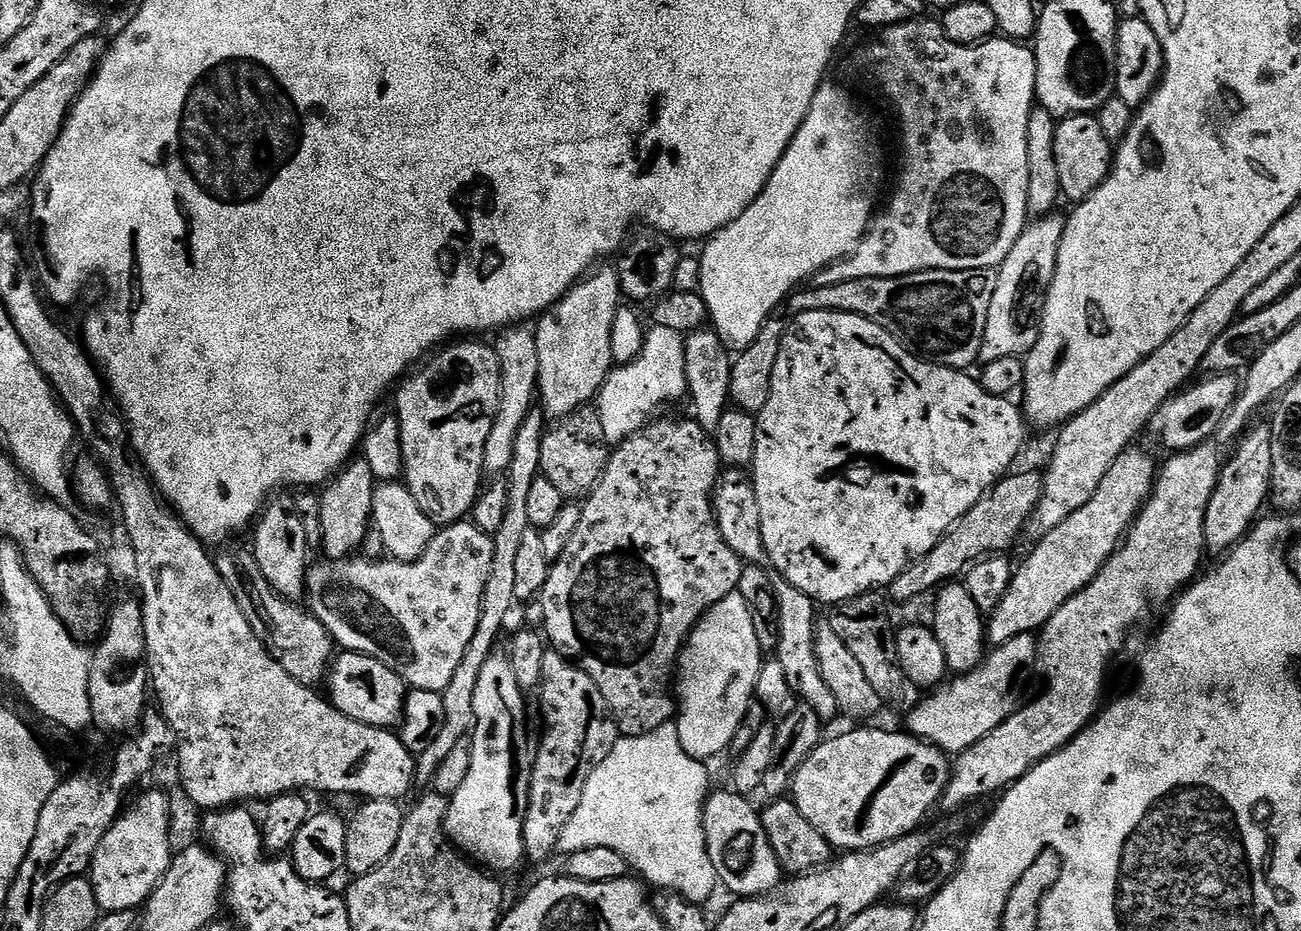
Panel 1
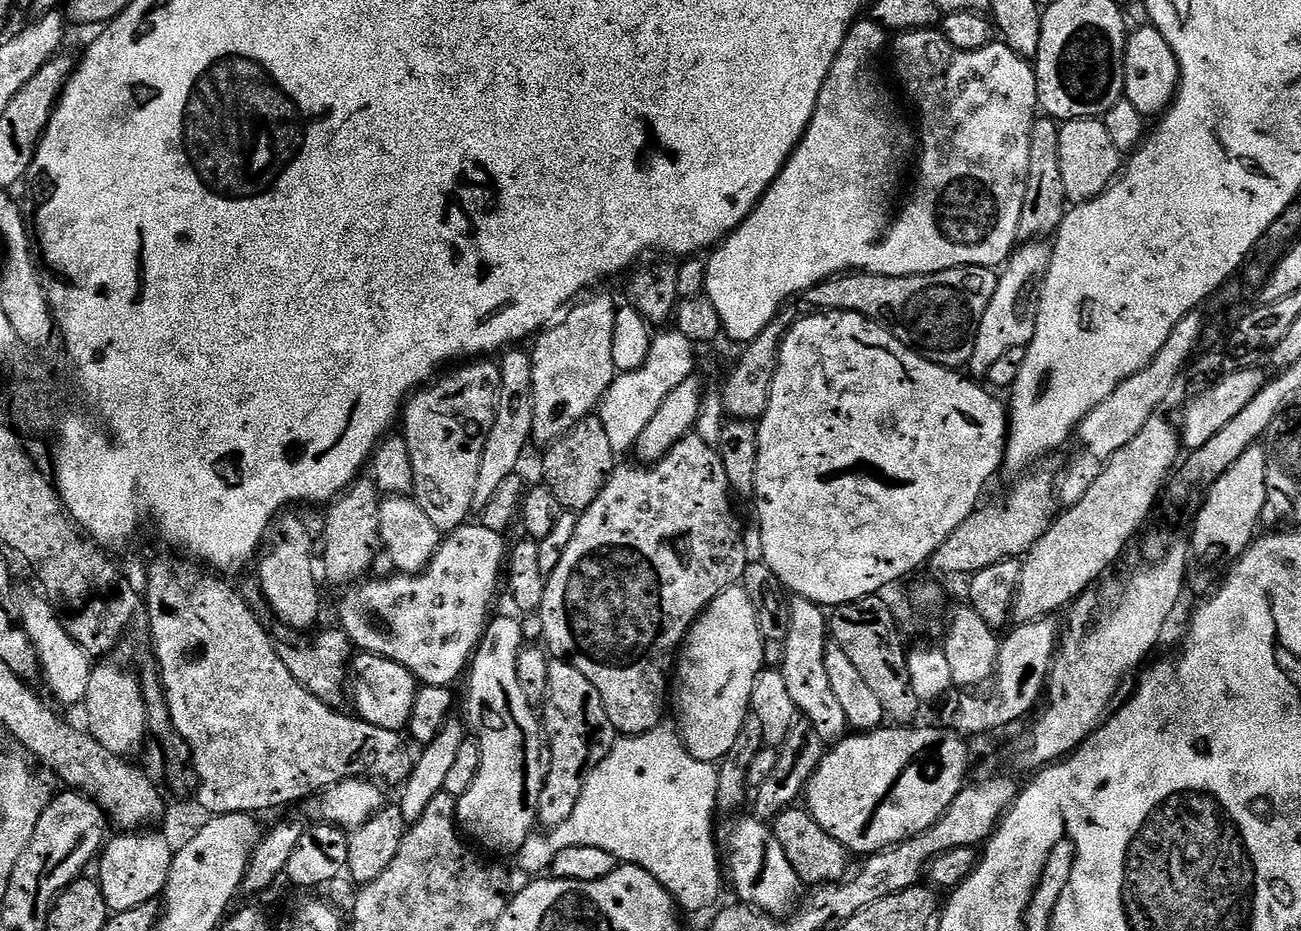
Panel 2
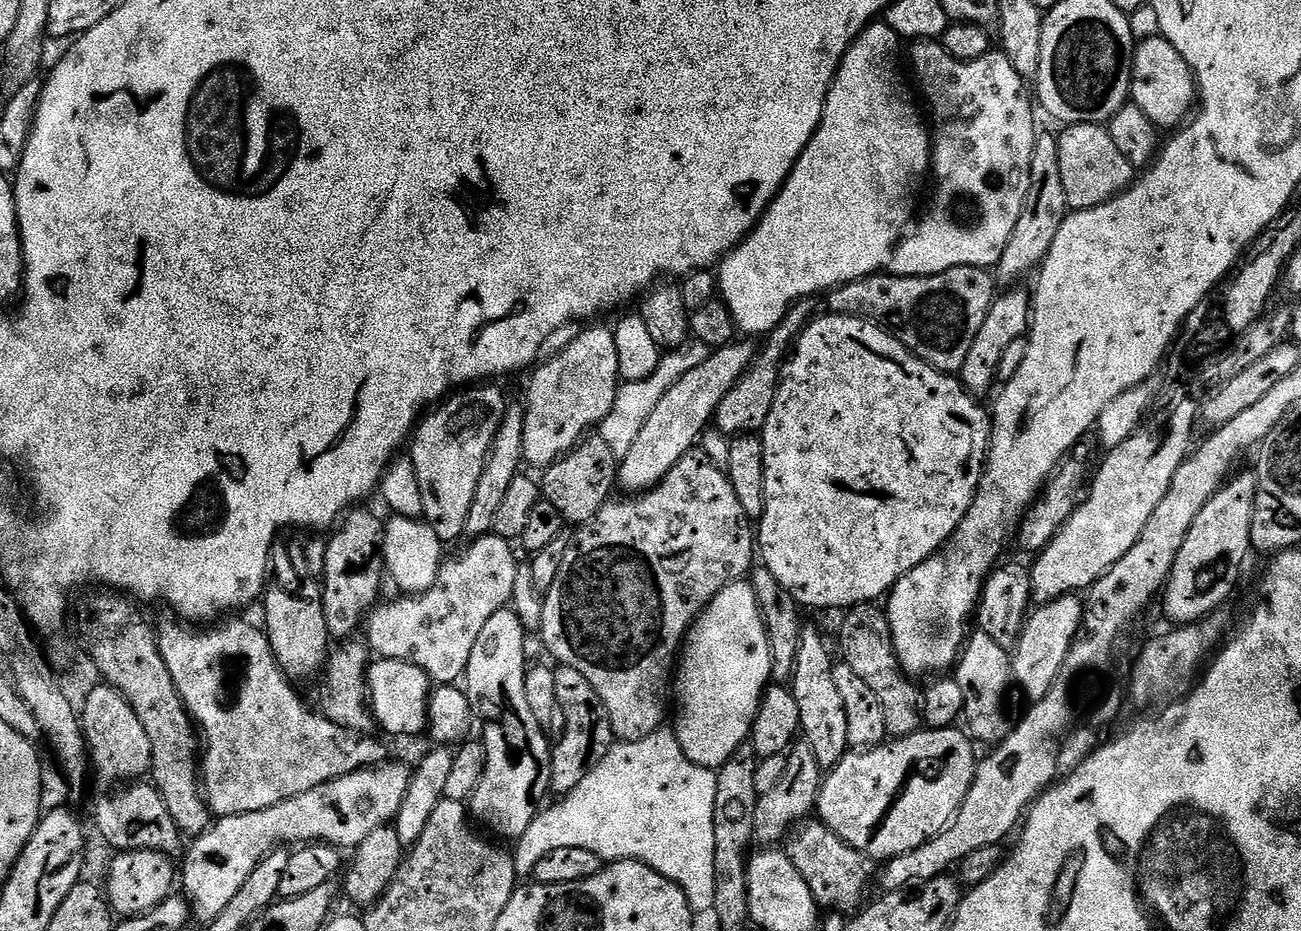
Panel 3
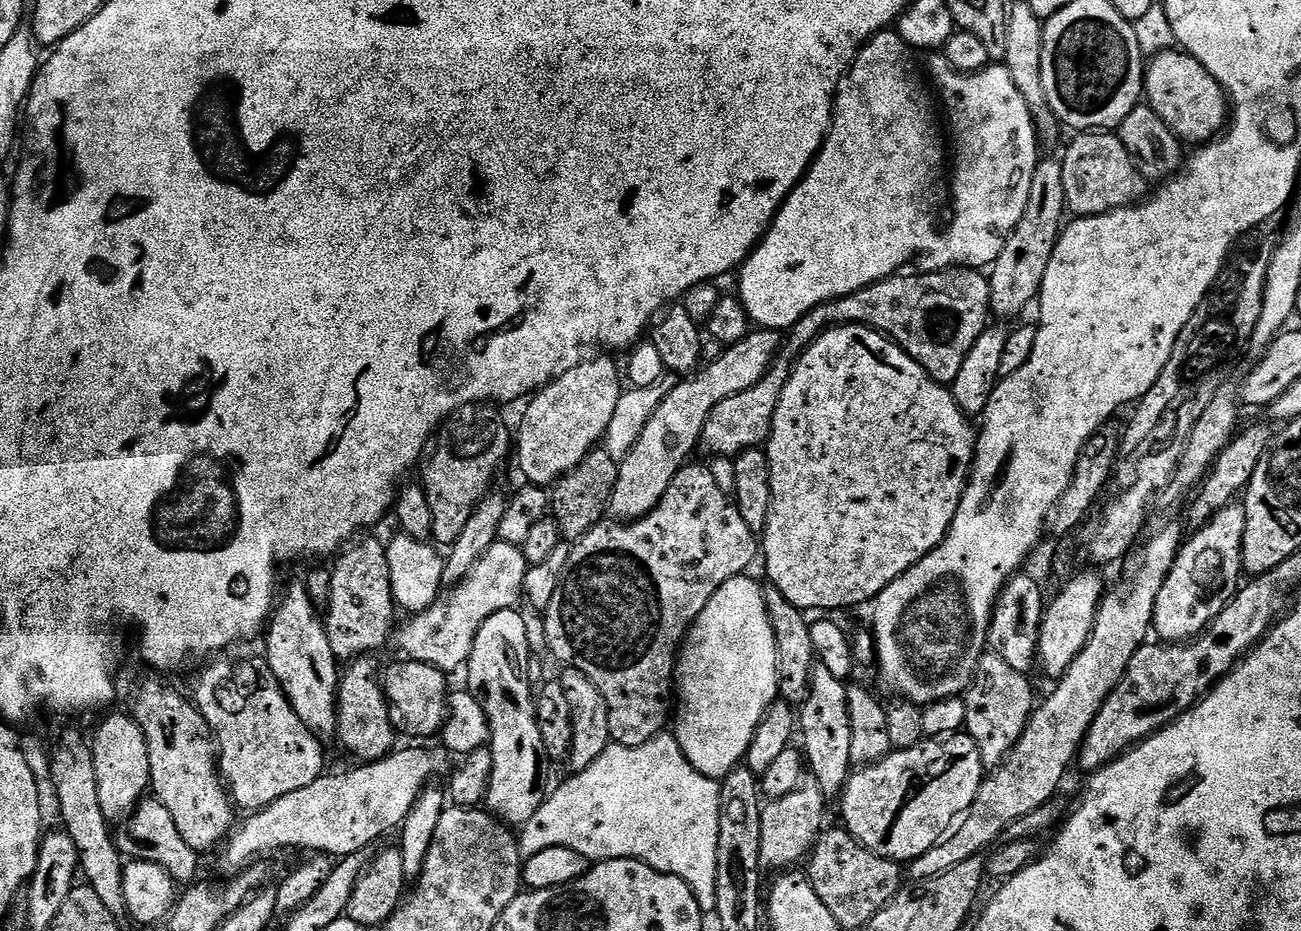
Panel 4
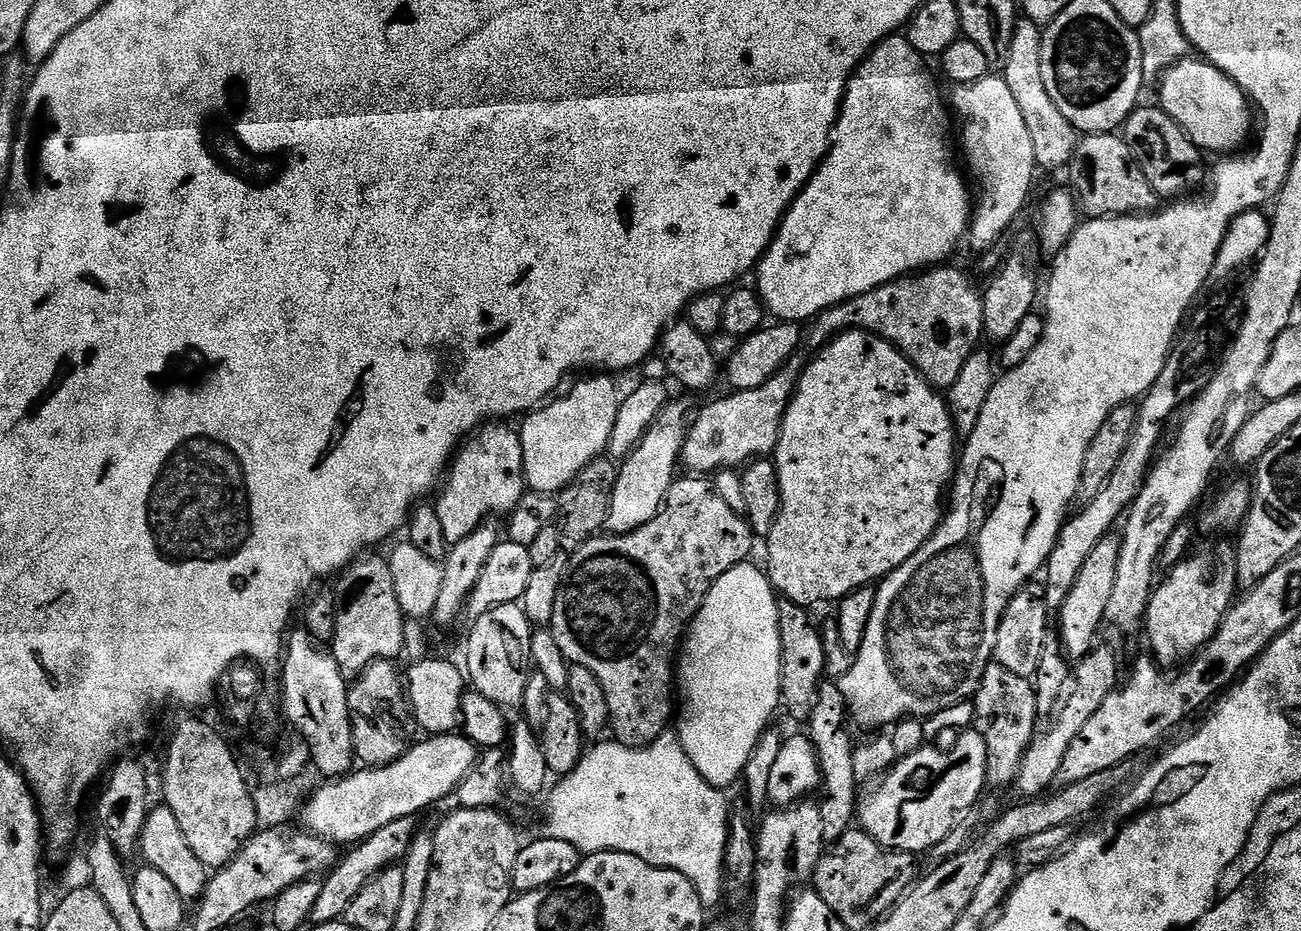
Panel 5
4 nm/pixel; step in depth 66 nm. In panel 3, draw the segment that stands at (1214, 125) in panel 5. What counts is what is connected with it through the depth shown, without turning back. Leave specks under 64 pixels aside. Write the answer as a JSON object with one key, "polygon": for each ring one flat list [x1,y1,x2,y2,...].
{"polygon":[[1159,34,1137,43,1136,53,1132,56,1130,100,1142,110,1142,114,1146,114,1146,118,1150,118,1157,130,1179,129,1193,115,1198,100,1196,76,1186,58,1182,58,1182,54,1178,54,1178,50]]}

